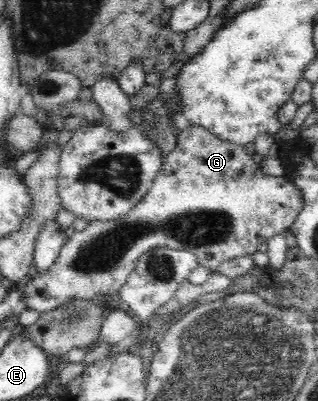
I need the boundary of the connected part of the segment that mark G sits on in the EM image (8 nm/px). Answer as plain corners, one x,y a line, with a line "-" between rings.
189,126
183,129
182,134
179,134
177,138
177,145
163,157
162,168
160,168
159,173
156,174
148,194
145,194
144,198
140,199
140,202
137,203
137,206
132,208
130,214
126,215
124,218
113,219
112,222
106,220
105,222
88,223
87,228
74,233
72,237
65,240
64,245
61,247
59,257
56,258
56,261
44,273
38,273
32,278
29,277
23,283
16,286
21,292
24,309
31,308
32,310
36,310
36,312
42,313
48,310
54,310
56,306
63,305
64,302
70,300
88,300
93,299
94,296
104,294
117,295
119,289
127,282
130,274
134,271
138,258
142,256
142,254
148,253
148,250
156,249
157,247
167,247
173,250
190,252
194,254
197,265
204,266
204,268
208,268
208,270
213,272
216,272
218,266
223,262
257,253
260,245
267,243
272,236
284,233
292,228
302,208
301,192
295,185
288,182
288,179
284,176
264,176
264,174
262,174
262,180
258,182
258,180
256,180
258,174
244,174
246,160
250,160
250,156
246,154
245,146
238,146
236,143
228,142
225,139
219,139
216,135
213,135
211,131
204,130
201,126

